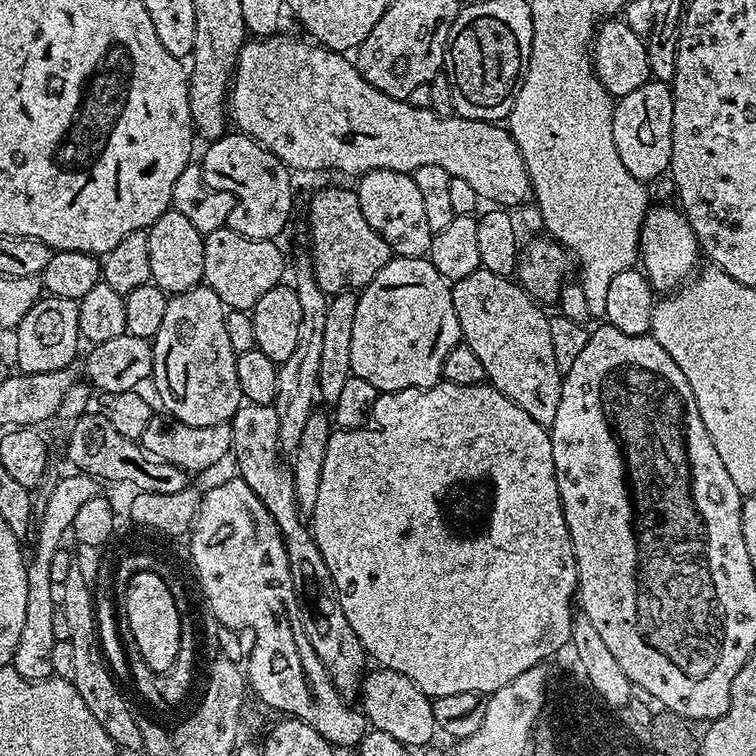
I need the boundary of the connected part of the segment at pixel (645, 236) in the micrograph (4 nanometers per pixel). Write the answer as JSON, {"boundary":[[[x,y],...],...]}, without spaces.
{"boundary":[[[649,207],[640,227],[638,260],[642,265],[644,275],[652,283],[653,289],[660,294],[668,294],[681,287],[697,271],[696,263],[702,260],[700,243],[696,241],[694,230],[679,207]]]}

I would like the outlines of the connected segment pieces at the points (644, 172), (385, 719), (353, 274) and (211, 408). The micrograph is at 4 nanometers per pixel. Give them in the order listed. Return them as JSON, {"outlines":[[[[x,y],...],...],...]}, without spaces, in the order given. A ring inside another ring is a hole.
{"outlines":[[[[649,79],[638,90],[630,90],[630,94],[619,97],[612,109],[612,133],[614,146],[618,146],[618,158],[622,158],[622,166],[634,174],[634,178],[651,182],[655,176],[669,171],[672,162],[672,119],[674,118],[674,102],[672,89],[661,80]]],[[[377,667],[375,671],[369,671],[365,675],[358,693],[358,701],[360,700],[361,704],[359,707],[368,717],[369,725],[378,731],[385,731],[412,750],[431,745],[435,741],[432,739],[438,736],[432,700],[422,689],[414,686],[410,678],[389,668]]],[[[324,188],[308,204],[308,236],[312,239],[312,273],[325,294],[362,290],[382,270],[394,253],[366,222],[355,191],[349,188]]],[[[197,286],[168,297],[166,315],[158,334],[153,336],[151,383],[156,383],[156,392],[164,403],[163,411],[169,416],[186,422],[186,426],[218,426],[227,424],[240,408],[242,397],[238,386],[236,369],[237,352],[230,346],[226,335],[226,309],[224,304],[207,286]]]]}

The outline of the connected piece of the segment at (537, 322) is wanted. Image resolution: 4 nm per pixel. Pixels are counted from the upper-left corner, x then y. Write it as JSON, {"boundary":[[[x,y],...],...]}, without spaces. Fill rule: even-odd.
{"boundary":[[[482,267],[474,270],[474,274],[466,274],[466,278],[452,284],[452,301],[454,314],[458,314],[463,343],[468,344],[475,357],[482,362],[487,383],[506,394],[506,398],[510,398],[518,406],[522,406],[522,410],[526,410],[526,414],[530,414],[534,422],[538,422],[543,428],[551,429],[554,414],[558,414],[558,402],[562,398],[562,373],[558,362],[554,362],[549,313],[544,313],[528,289],[515,279],[499,276]]]}

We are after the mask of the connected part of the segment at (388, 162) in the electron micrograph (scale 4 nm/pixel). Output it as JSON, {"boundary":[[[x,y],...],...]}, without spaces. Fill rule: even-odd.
{"boundary":[[[283,34],[249,39],[244,47],[240,49],[240,56],[236,60],[234,75],[230,81],[230,91],[228,93],[227,105],[230,109],[231,123],[244,135],[251,136],[263,148],[274,153],[289,170],[295,170],[299,173],[298,171],[320,172],[323,168],[337,168],[338,171],[345,172],[346,175],[356,178],[375,168],[398,170],[399,172],[410,174],[414,170],[418,170],[418,166],[442,166],[442,170],[446,170],[446,174],[450,174],[454,178],[463,178],[465,182],[470,182],[470,187],[480,195],[481,201],[493,200],[491,202],[493,205],[503,206],[508,210],[529,203],[530,197],[533,195],[532,179],[528,177],[526,162],[522,158],[514,138],[508,133],[507,127],[490,120],[467,120],[455,114],[440,116],[437,112],[433,112],[431,108],[416,108],[409,104],[407,100],[390,98],[386,94],[382,94],[382,90],[370,86],[370,82],[366,82],[362,78],[362,74],[356,68],[355,63],[347,55],[331,52],[331,50],[323,46],[308,44],[303,44],[300,40],[291,40],[290,37],[283,36]]]}

